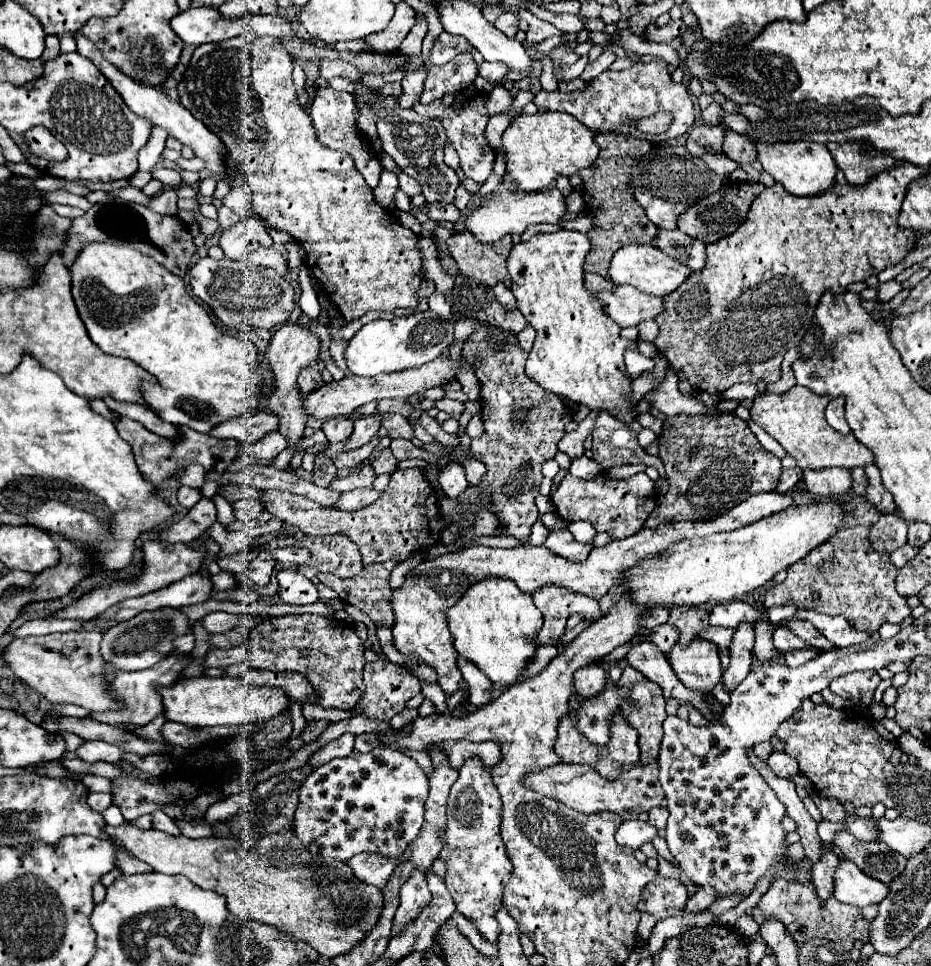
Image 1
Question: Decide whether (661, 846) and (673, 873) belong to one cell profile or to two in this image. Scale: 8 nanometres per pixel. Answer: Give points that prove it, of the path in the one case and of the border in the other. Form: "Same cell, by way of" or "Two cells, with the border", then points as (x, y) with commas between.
Two cells, with the border (658, 856), (661, 856), (663, 857), (663, 859), (669, 861), (669, 863), (678, 866)

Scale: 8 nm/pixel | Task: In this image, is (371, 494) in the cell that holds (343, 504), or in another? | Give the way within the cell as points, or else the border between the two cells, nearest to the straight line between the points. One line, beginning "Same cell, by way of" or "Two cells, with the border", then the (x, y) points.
Same cell, by way of (366, 495)

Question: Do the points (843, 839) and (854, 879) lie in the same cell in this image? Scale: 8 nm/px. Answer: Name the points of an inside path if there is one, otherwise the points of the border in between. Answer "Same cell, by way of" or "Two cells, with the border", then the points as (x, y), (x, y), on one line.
Two cells, with the border (846, 859), (852, 861), (863, 873), (866, 873), (869, 877), (882, 881), (883, 883), (889, 884)

